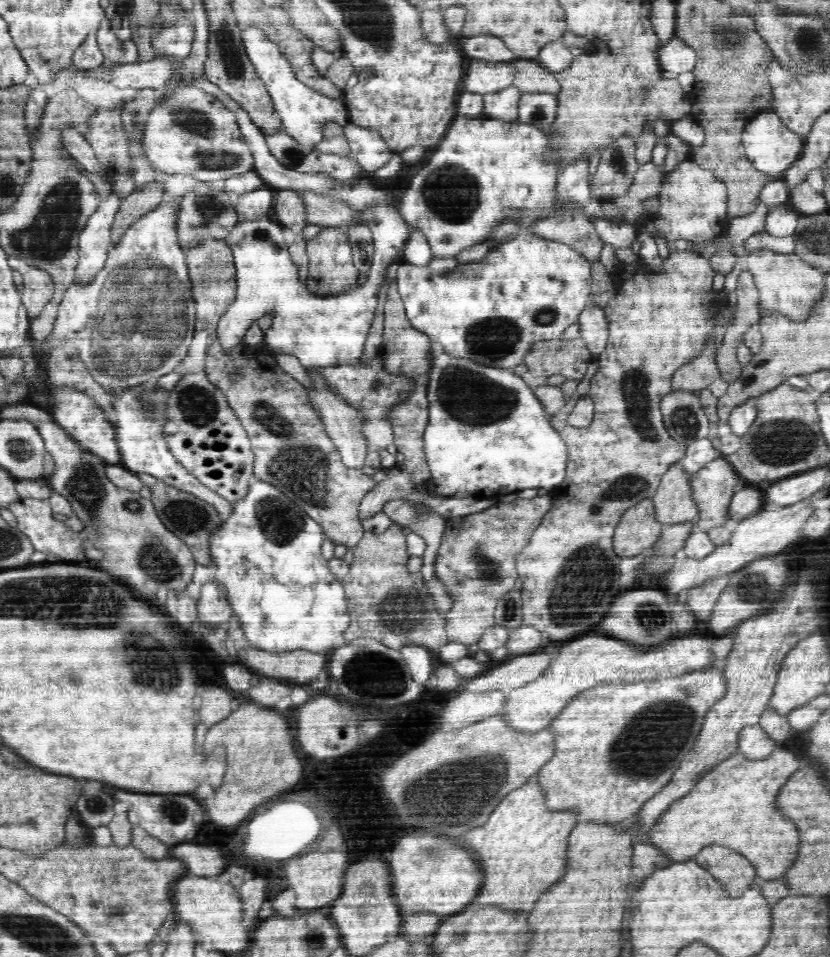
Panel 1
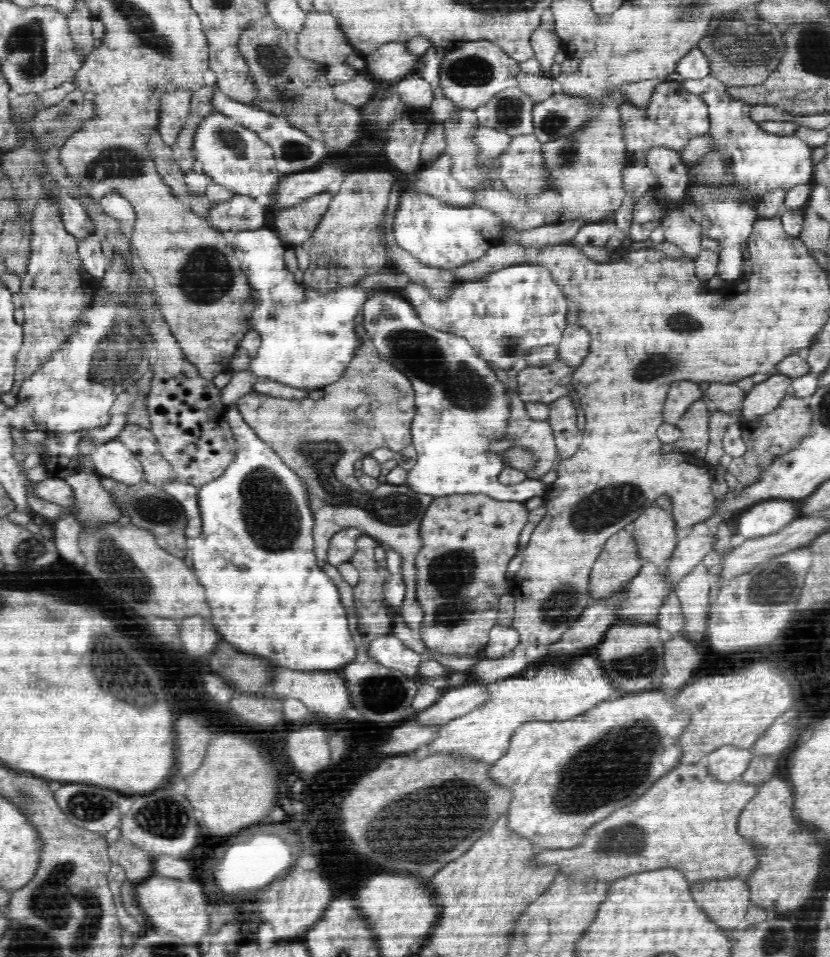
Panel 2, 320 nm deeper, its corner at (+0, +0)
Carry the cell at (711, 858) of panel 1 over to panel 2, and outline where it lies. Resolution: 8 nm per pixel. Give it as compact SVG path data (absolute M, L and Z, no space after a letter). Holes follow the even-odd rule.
M740 875L700 879L691 885L698 906L726 930L739 930L750 906L748 882Z

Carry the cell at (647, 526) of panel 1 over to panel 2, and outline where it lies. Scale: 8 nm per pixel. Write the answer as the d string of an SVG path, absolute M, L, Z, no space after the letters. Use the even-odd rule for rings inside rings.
M630 528L613 534L594 563L590 582L594 600L608 598L624 590L631 578L642 568L644 560L638 555L638 543Z

